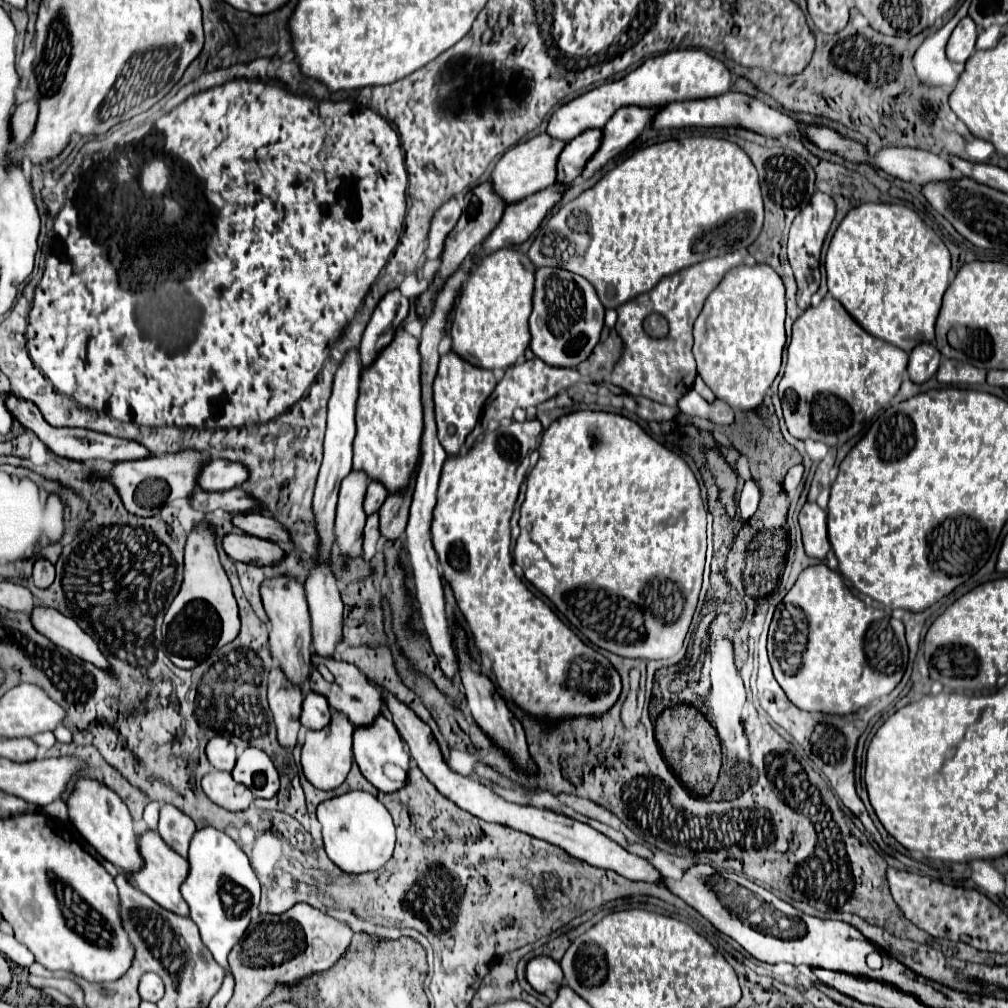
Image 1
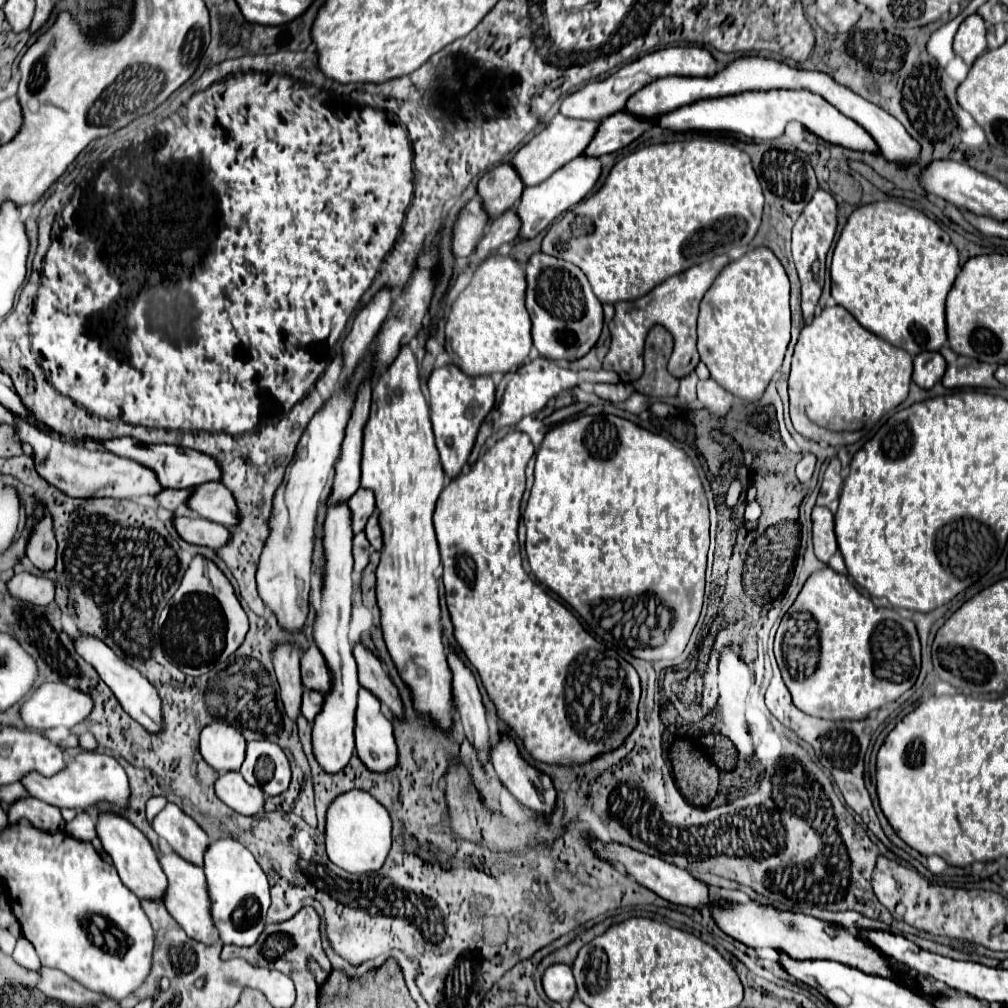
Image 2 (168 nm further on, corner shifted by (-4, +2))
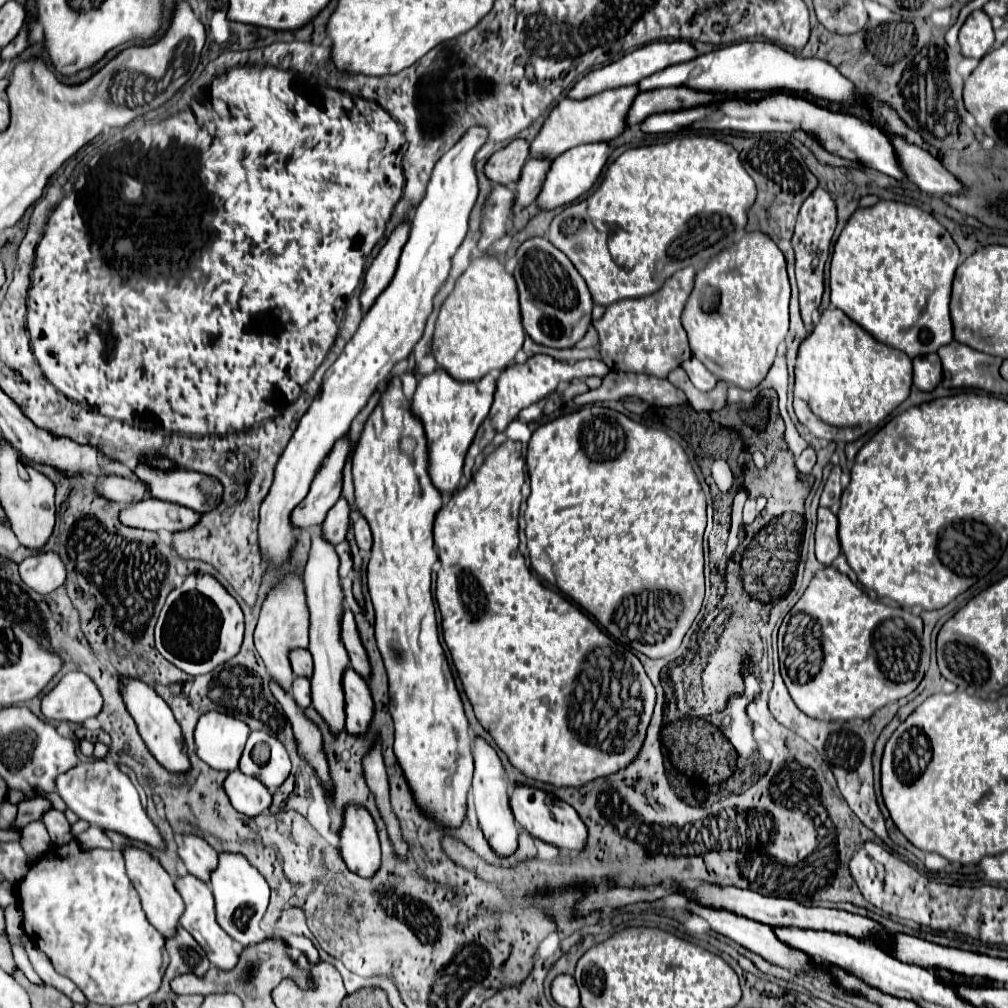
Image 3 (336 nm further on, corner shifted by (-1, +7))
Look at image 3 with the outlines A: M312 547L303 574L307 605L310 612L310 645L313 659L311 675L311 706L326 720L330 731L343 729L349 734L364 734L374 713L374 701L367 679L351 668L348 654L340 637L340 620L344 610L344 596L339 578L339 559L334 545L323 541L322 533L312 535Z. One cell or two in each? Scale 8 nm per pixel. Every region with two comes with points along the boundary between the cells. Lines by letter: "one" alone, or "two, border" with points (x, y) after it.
A: two, border (349, 666), (341, 674), (345, 728)

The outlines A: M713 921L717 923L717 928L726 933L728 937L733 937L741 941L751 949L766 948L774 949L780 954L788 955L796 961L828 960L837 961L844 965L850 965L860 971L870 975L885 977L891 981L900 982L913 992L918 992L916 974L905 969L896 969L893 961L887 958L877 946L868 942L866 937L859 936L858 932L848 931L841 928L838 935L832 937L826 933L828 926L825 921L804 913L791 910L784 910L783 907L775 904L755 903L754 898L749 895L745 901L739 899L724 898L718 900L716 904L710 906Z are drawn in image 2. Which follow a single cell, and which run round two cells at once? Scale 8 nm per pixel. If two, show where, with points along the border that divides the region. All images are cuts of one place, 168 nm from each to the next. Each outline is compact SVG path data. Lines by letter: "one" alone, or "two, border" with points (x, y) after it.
A: one

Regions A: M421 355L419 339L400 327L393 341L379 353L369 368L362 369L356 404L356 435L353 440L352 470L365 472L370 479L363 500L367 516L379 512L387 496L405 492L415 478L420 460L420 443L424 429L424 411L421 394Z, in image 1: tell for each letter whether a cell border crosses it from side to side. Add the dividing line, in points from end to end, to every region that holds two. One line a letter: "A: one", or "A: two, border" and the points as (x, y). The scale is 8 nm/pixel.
A: two, border (370, 480), (376, 480), (387, 491), (388, 495)

